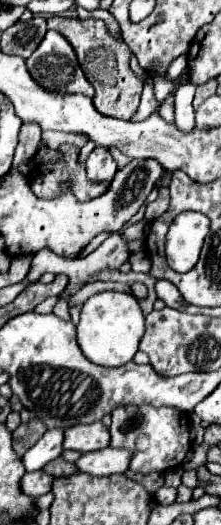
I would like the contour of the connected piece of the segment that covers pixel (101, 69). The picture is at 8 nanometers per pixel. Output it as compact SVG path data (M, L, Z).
M52 16L48 18L48 28L58 30L76 50L78 62L94 86L96 94L92 96L94 108L112 118L122 118L128 120L134 116L140 104L140 94L142 94L142 80L130 70L130 48L124 44L124 40L116 40L108 34L106 26L102 20L88 18L88 20L74 20L74 18L60 18Z

